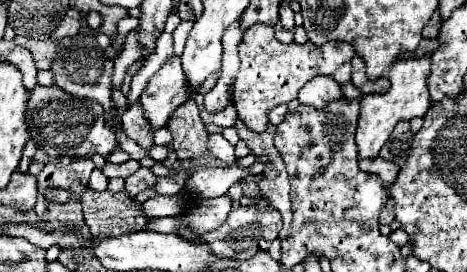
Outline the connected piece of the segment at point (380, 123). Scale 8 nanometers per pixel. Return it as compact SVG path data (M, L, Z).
M429 57L423 59L405 59L395 61L389 69L391 87L387 93L371 93L363 95L359 103L359 123L355 141L359 143L359 159L375 159L379 157L379 149L387 143L393 127L399 121L423 117L431 107L431 97L427 89L427 75L429 75Z

